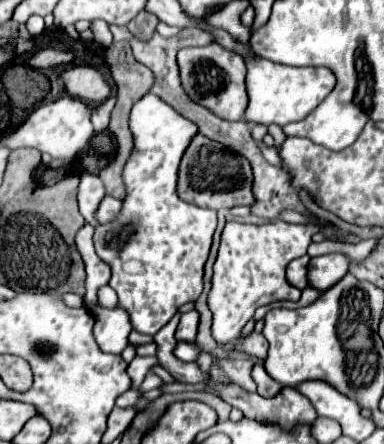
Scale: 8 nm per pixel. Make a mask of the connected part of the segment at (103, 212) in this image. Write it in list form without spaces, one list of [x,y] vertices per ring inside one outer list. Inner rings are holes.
[[[106,195],[106,197],[102,199],[102,203],[100,203],[100,207],[98,207],[98,213],[96,213],[98,221],[100,221],[102,225],[104,225],[104,223],[110,223],[112,219],[116,219],[120,207],[122,207],[122,201],[120,201],[120,199],[114,199],[114,197]]]

